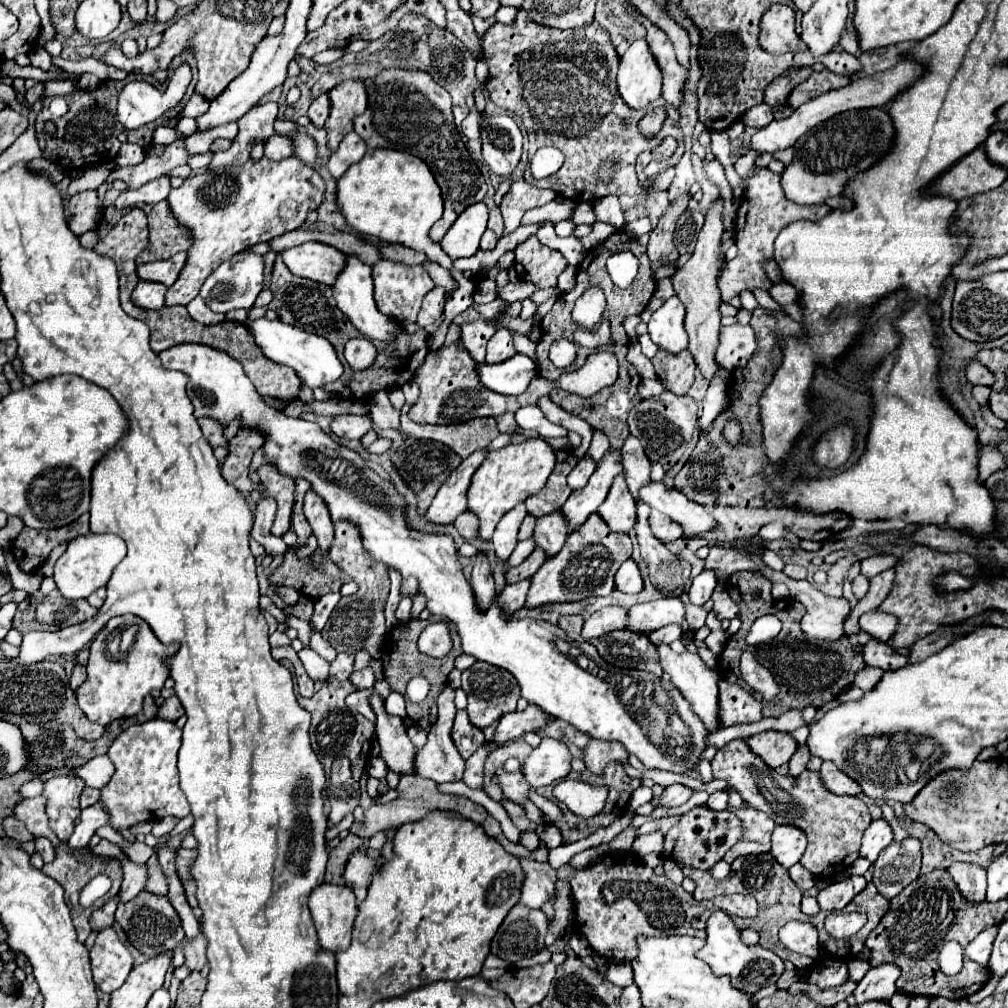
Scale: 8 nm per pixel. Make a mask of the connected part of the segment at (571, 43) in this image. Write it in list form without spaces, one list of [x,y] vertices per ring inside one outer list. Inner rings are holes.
[[[518,11],[512,25],[494,23],[484,33],[482,43],[484,43],[484,61],[488,63],[488,69],[490,69],[490,79],[486,83],[486,91],[498,107],[508,109],[522,119],[528,139],[530,139],[528,155],[532,157],[538,147],[552,145],[552,147],[558,147],[566,157],[564,165],[550,177],[544,177],[544,179],[534,179],[532,175],[524,177],[526,183],[530,183],[532,187],[550,187],[550,189],[556,189],[562,197],[568,197],[572,201],[590,201],[590,203],[596,199],[602,199],[606,195],[642,195],[644,185],[638,181],[636,171],[634,171],[636,157],[642,151],[654,149],[656,145],[662,143],[664,137],[672,135],[678,141],[678,159],[682,157],[684,143],[682,143],[682,131],[678,127],[680,113],[662,97],[650,103],[642,111],[630,109],[622,101],[622,97],[618,93],[618,85],[616,85],[620,57],[608,37],[606,29],[602,29],[596,21],[590,25],[584,25],[584,27],[560,31],[560,29],[536,25],[534,21],[530,21],[526,17],[526,11]],[[657,107],[666,109],[666,119],[664,119],[660,133],[648,139],[640,133],[638,121],[649,110]],[[622,121],[628,121],[628,129],[622,129]],[[604,159],[612,159],[612,161],[620,163],[620,169],[614,173],[614,177],[610,181],[602,181],[598,177],[598,165]]]

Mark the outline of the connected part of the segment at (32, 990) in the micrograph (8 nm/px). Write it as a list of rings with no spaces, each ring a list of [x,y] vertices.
[[[28,975],[26,979],[24,979],[24,983],[22,983],[22,995],[24,997],[28,997],[28,999],[34,999],[36,995],[38,995],[38,983],[36,983],[36,979],[34,979],[34,975]]]

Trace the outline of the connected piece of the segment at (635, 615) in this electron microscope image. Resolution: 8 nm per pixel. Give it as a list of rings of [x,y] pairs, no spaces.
[[[662,597],[656,601],[640,603],[630,607],[628,613],[630,613],[628,629],[634,629],[636,633],[644,633],[644,635],[664,625],[672,625],[672,623],[682,625],[686,621],[686,607],[678,597]]]

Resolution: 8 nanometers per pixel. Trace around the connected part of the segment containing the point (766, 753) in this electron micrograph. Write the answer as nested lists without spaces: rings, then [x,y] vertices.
[[[772,729],[770,731],[762,731],[758,735],[752,735],[748,739],[748,745],[772,769],[788,763],[790,757],[796,753],[796,747],[798,747],[798,743],[794,741],[794,737],[790,733],[772,731]]]

